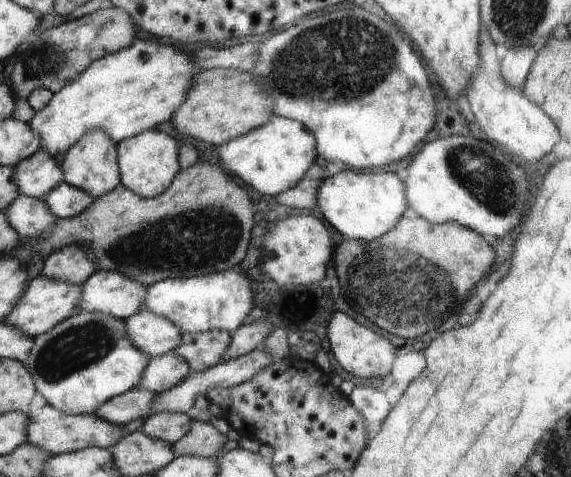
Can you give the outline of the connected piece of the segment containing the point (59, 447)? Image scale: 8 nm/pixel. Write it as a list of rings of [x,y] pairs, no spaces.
[[[52,405],[42,406],[32,416],[30,424],[30,440],[32,444],[38,444],[38,448],[44,448],[53,455],[76,452],[84,448],[100,447],[111,449],[118,440],[122,440],[127,433],[122,425],[110,424],[108,420],[102,420],[100,416],[93,414],[70,415],[54,408]]]

